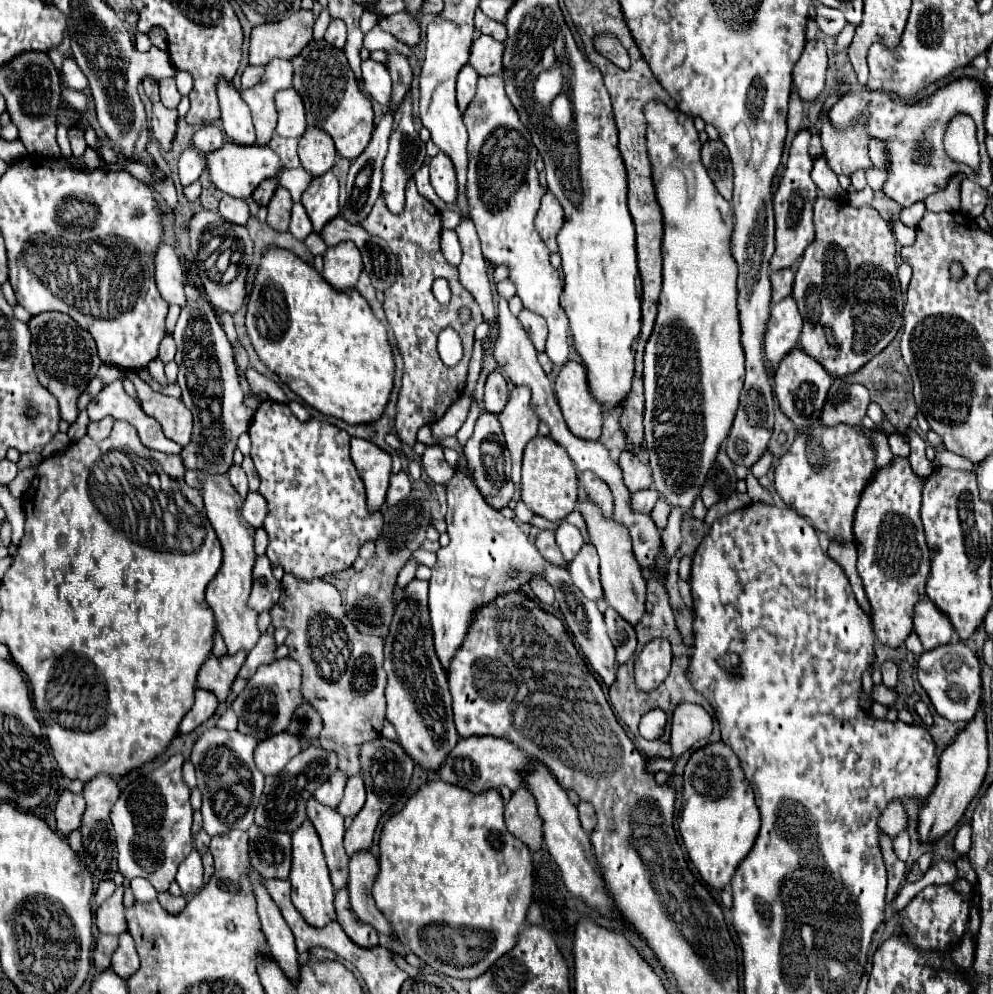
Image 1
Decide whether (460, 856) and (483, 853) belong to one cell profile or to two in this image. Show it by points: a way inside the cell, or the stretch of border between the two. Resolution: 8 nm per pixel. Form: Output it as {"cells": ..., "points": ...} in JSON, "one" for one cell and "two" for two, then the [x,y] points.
{"cells":"one","points":[[488,860]]}

